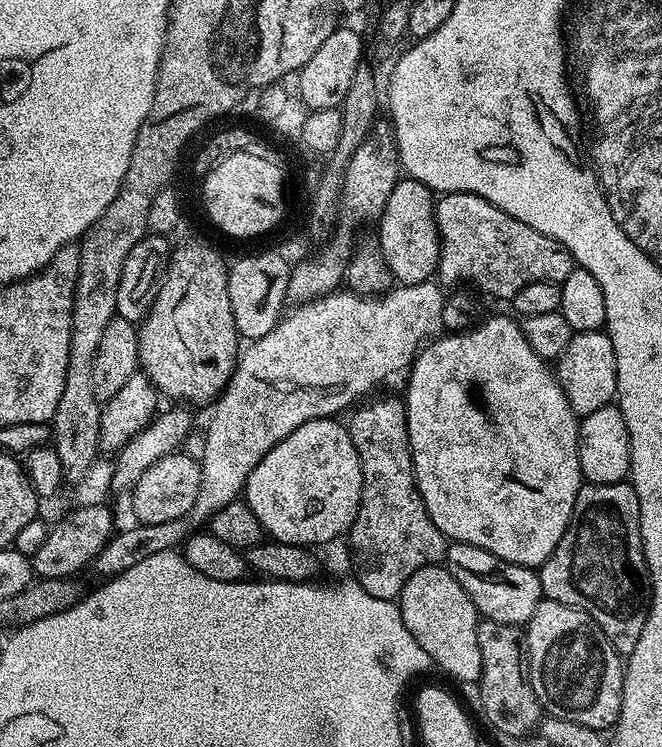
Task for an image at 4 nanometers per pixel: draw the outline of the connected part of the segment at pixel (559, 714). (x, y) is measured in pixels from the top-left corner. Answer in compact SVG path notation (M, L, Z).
M541 599L526 625L526 663L530 686L547 715L597 730L615 725L624 689L622 657L582 610L557 600Z

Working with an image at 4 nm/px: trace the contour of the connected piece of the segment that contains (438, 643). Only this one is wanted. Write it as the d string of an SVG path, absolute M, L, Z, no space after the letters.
M431 564L422 570L414 570L402 586L398 597L398 607L406 630L414 634L414 642L426 650L429 661L436 664L448 676L456 680L479 681L482 670L482 650L478 650L476 626L478 613L474 602L458 586L447 567Z

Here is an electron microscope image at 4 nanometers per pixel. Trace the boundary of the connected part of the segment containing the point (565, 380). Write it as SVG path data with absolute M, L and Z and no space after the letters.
M607 331L575 333L566 350L556 357L554 375L577 417L589 416L594 410L602 410L602 406L613 403L617 399L618 374L614 346Z

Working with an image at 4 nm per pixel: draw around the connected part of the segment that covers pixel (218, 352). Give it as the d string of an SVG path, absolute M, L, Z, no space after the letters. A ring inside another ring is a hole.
M188 240L171 249L166 271L152 297L144 319L139 321L138 368L156 387L161 397L169 396L172 402L184 406L208 404L219 397L228 384L228 379L236 368L238 359L238 333L234 326L234 310L230 310L230 290L228 289L229 265L208 244Z

